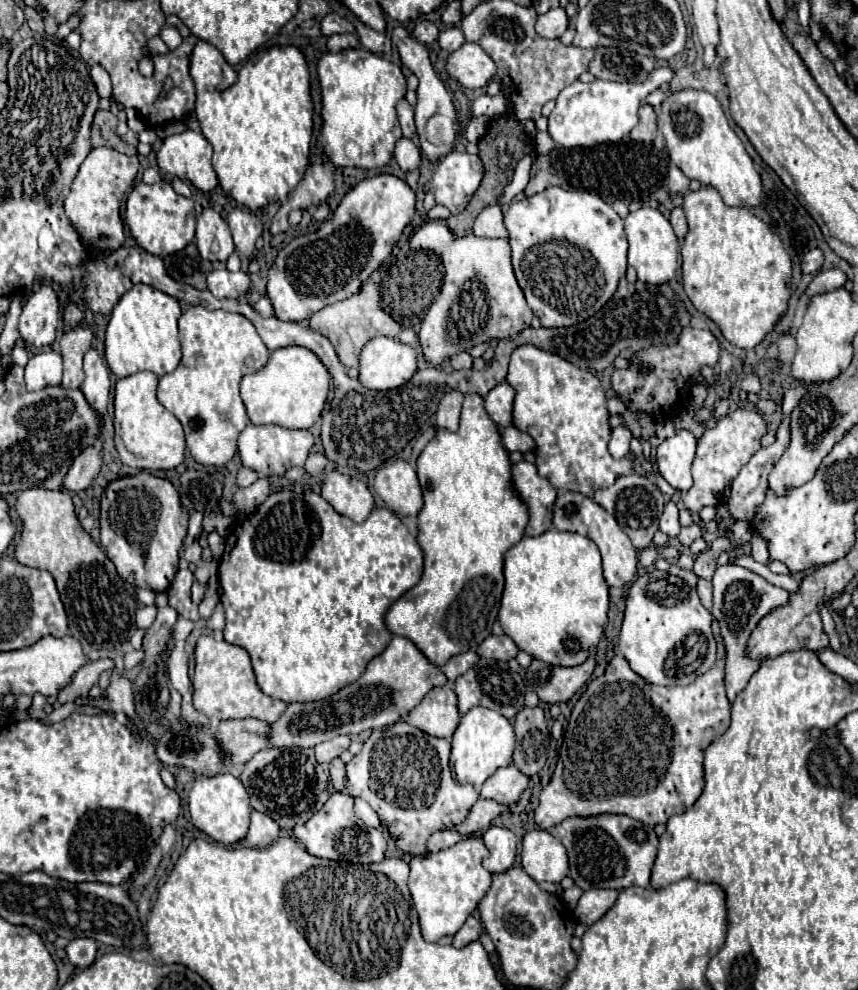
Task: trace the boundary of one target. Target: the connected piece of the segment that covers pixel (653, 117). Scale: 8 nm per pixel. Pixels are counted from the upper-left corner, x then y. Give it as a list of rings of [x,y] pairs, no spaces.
[[[643,104],[639,108],[639,124],[631,130],[631,138],[635,142],[653,142],[657,134],[657,112],[653,106]]]

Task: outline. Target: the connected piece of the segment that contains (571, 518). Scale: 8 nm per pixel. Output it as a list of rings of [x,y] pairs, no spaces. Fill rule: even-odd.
[[[569,490],[559,492],[555,506],[553,506],[553,524],[557,530],[587,536],[599,546],[601,556],[603,556],[603,576],[605,576],[609,586],[621,588],[635,578],[635,572],[637,572],[637,550],[635,550],[635,546],[631,544],[629,536],[619,528],[617,520],[607,510],[603,510],[593,498],[579,494],[579,492],[569,492]]]

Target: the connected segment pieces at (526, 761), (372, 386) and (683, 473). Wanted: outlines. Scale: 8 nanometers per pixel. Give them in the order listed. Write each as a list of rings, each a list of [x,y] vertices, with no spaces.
[[[539,706],[523,708],[515,716],[515,734],[517,746],[513,762],[527,776],[535,776],[547,762],[547,748],[551,738],[545,712]]]
[[[375,338],[365,344],[359,362],[359,382],[369,390],[393,390],[407,384],[417,370],[417,350],[395,338]]]
[[[677,430],[675,436],[663,440],[657,448],[657,468],[661,476],[679,492],[687,492],[693,484],[691,462],[695,458],[697,440],[687,430]]]

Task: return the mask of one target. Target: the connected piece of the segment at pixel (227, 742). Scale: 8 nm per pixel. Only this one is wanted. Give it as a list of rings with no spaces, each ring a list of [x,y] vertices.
[[[253,718],[225,720],[217,726],[215,736],[221,740],[221,748],[231,764],[245,764],[259,750],[271,748],[271,726]]]

